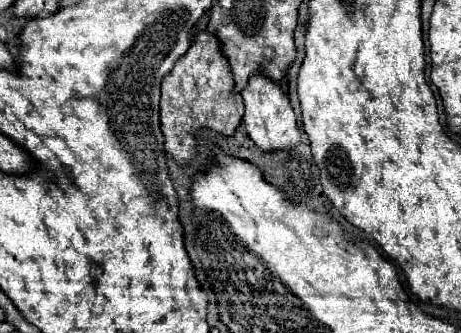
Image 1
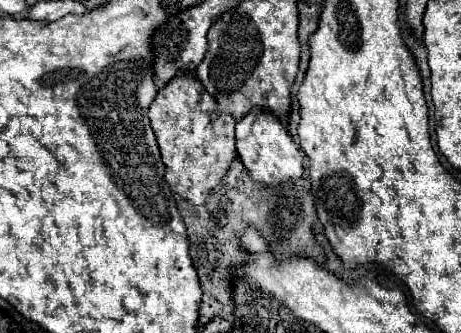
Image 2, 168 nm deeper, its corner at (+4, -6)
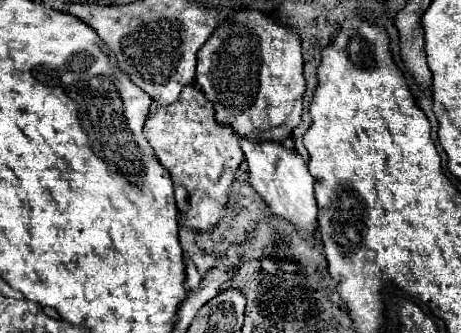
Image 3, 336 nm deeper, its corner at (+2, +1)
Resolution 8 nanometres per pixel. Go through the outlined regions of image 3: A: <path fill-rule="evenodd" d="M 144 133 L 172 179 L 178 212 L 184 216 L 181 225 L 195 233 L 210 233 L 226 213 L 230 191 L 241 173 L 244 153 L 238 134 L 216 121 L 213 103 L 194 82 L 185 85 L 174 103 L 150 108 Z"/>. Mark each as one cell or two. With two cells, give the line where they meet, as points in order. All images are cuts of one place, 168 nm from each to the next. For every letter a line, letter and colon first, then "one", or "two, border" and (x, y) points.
A: one

